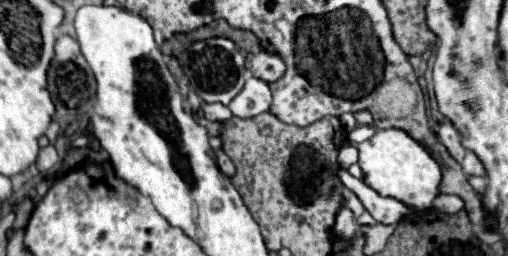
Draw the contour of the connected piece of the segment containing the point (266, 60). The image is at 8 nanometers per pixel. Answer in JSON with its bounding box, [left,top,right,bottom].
[251,52,285,82]

